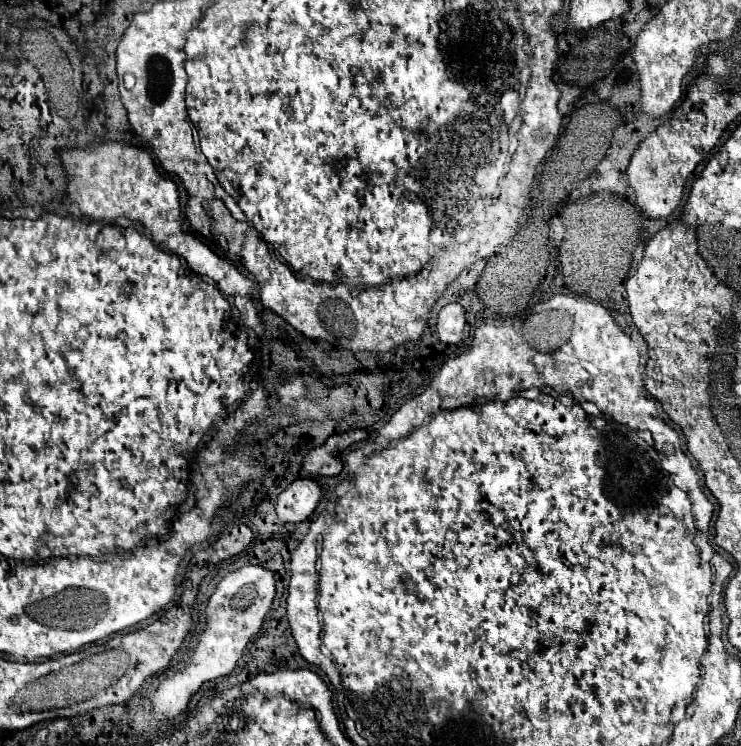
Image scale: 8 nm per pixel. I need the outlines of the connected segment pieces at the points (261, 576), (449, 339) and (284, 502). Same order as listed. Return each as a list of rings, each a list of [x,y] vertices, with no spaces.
[[[244,566],[220,580],[206,606],[206,630],[200,636],[190,666],[182,672],[166,676],[152,698],[152,708],[158,712],[158,718],[166,718],[168,710],[186,710],[190,696],[204,682],[226,676],[234,670],[246,644],[262,628],[262,622],[274,600],[274,584],[274,572],[264,566]]]
[[[448,304],[438,314],[438,336],[444,344],[458,344],[462,340],[462,332],[466,326],[466,314],[460,304]]]
[[[312,478],[294,480],[280,496],[276,504],[276,512],[280,522],[298,524],[314,512],[318,502],[322,500],[322,488]]]

